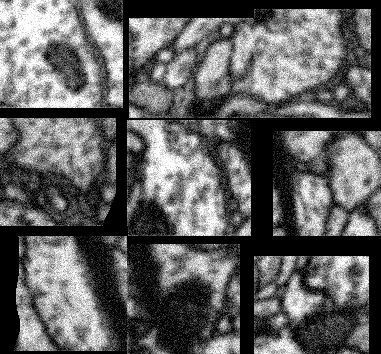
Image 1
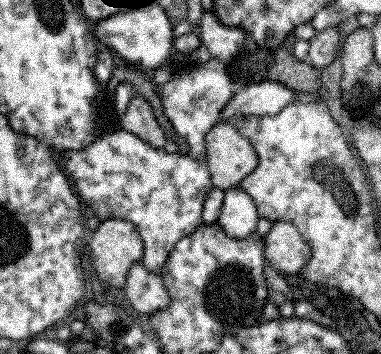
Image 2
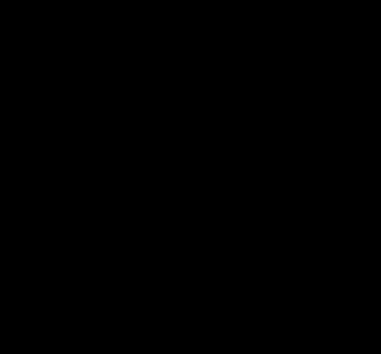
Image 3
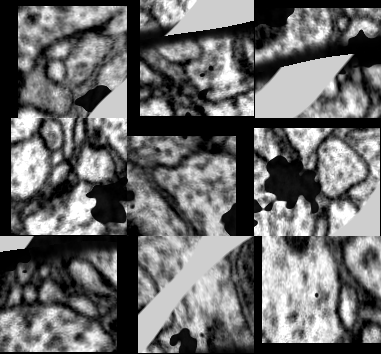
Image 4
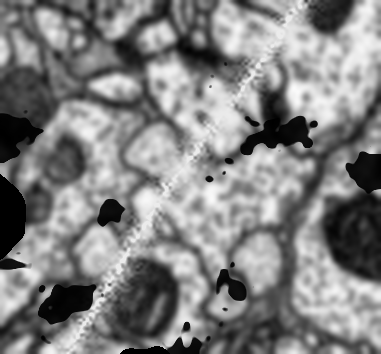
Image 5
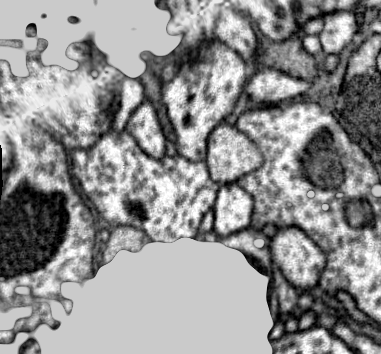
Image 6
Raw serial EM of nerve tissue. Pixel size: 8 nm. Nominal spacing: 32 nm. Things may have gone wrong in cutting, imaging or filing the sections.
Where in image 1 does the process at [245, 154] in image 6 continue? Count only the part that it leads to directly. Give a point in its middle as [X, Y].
[357, 171]

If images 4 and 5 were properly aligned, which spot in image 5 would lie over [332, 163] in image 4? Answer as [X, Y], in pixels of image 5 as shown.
[161, 147]

